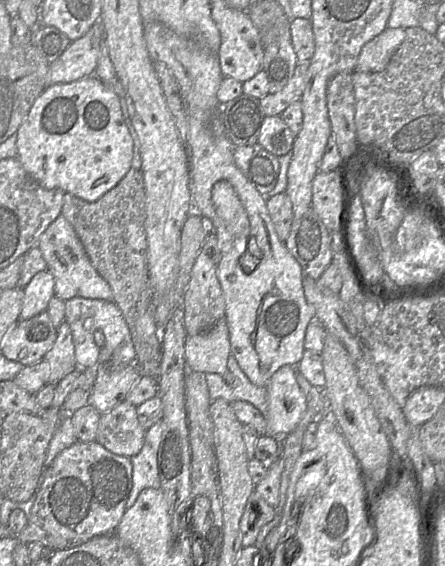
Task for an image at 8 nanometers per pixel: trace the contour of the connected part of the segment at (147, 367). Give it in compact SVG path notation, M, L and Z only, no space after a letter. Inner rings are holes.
M131 168L114 188L96 202L86 202L66 193L60 215L71 224L93 267L109 284L113 301L130 328L136 351L135 364L141 374L157 379L161 372L161 345L152 347L135 334L138 301L148 285L147 239L144 227L145 190L142 171Z

